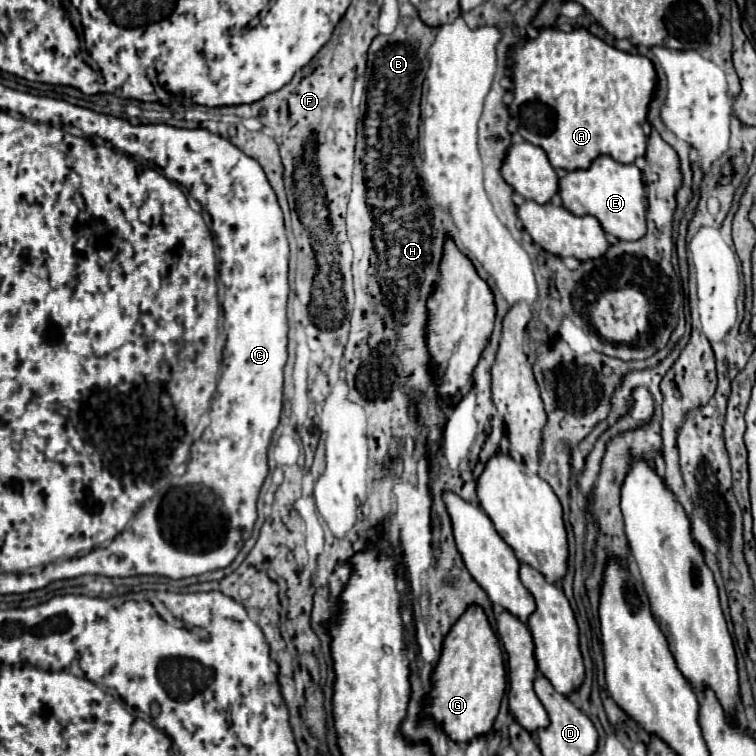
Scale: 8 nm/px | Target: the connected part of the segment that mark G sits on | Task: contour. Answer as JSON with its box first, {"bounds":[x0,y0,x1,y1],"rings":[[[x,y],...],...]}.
{"bounds":[425,605,507,743],"rings":[[[471,605],[453,625],[443,643],[443,653],[433,673],[431,703],[425,713],[431,715],[453,741],[467,743],[471,737],[491,731],[499,703],[505,695],[505,685],[507,673],[499,639],[493,633],[483,607]]]}

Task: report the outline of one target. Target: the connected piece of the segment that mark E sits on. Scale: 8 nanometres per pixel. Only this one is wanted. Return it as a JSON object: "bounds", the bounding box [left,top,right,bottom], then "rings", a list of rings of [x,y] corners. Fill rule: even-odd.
{"bounds":[559,155,647,241],"rings":[[[609,155],[597,157],[589,169],[569,171],[559,181],[563,205],[575,215],[593,215],[609,235],[623,241],[637,241],[647,233],[645,225],[645,183],[643,173],[635,165],[623,165]]]}

